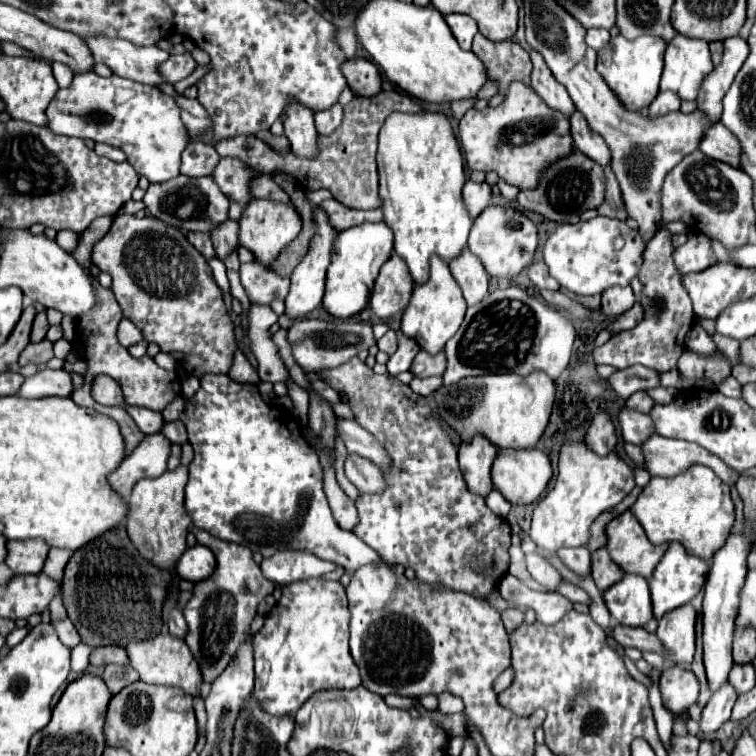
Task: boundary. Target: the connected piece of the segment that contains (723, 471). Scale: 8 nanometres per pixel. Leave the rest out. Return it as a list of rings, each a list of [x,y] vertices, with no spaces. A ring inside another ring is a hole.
[[[652,435],[642,445],[646,467],[650,475],[660,477],[676,477],[680,473],[686,473],[692,465],[706,465],[710,467],[726,485],[734,487],[738,481],[738,475],[734,469],[730,469],[722,459],[718,459],[708,449],[682,441],[682,439],[668,439],[662,435]]]

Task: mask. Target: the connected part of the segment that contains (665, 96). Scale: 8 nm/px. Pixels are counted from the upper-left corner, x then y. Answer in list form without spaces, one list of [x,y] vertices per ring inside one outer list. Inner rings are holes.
[[[664,91],[664,93],[658,93],[658,97],[652,101],[652,105],[648,107],[648,115],[658,117],[678,109],[680,109],[680,99],[676,99],[676,95],[672,95],[670,91]]]

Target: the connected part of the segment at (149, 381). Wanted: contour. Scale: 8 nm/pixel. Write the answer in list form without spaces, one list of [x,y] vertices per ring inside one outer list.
[[[96,277],[90,279],[92,285],[94,285],[94,291],[96,291],[96,299],[98,303],[86,313],[86,315],[80,315],[78,317],[78,325],[76,325],[76,335],[74,335],[74,341],[72,341],[72,347],[76,351],[76,355],[80,355],[80,359],[86,361],[88,369],[84,373],[84,385],[80,389],[76,389],[70,397],[82,405],[82,407],[90,407],[90,409],[96,409],[100,413],[106,413],[108,417],[112,417],[118,425],[120,425],[120,431],[124,435],[125,454],[132,453],[132,449],[144,438],[144,434],[138,430],[135,422],[132,420],[127,410],[123,407],[104,407],[100,403],[96,403],[90,395],[90,385],[92,385],[92,379],[100,373],[104,375],[110,375],[112,379],[116,379],[124,391],[124,399],[128,405],[138,405],[138,407],[148,407],[152,411],[162,411],[178,393],[180,393],[180,379],[174,371],[166,371],[162,367],[158,367],[154,363],[152,357],[142,357],[142,359],[134,359],[126,347],[122,347],[116,339],[116,327],[122,319],[122,309],[114,297],[114,293],[110,289],[104,289]]]

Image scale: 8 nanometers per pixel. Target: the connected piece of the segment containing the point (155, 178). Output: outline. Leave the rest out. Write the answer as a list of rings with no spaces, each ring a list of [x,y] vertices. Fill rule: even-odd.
[[[82,73],[74,75],[74,81],[70,87],[60,89],[54,99],[50,101],[46,109],[48,117],[48,129],[58,133],[58,135],[68,135],[68,137],[80,137],[80,139],[92,139],[96,143],[106,143],[122,149],[126,153],[126,161],[132,163],[138,175],[148,177],[150,183],[164,183],[172,177],[176,177],[180,171],[180,153],[188,145],[188,131],[180,119],[180,107],[176,101],[156,87],[150,85],[140,85],[132,79],[124,79],[118,75],[112,75],[108,79],[96,75],[96,73]]]

